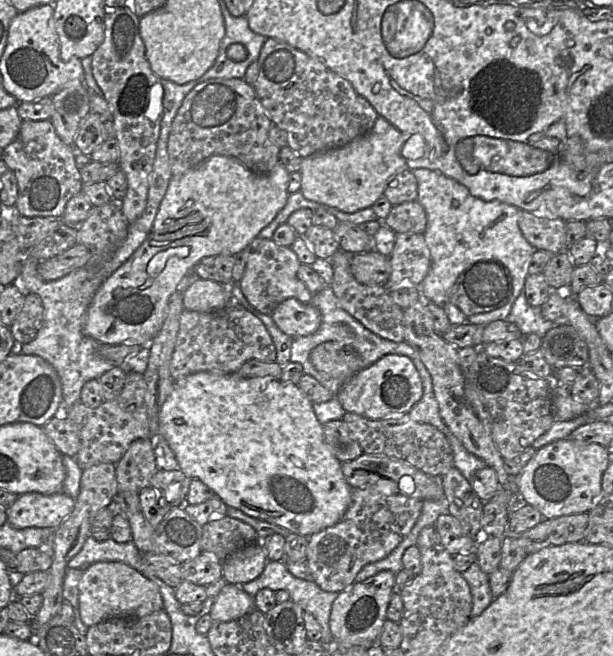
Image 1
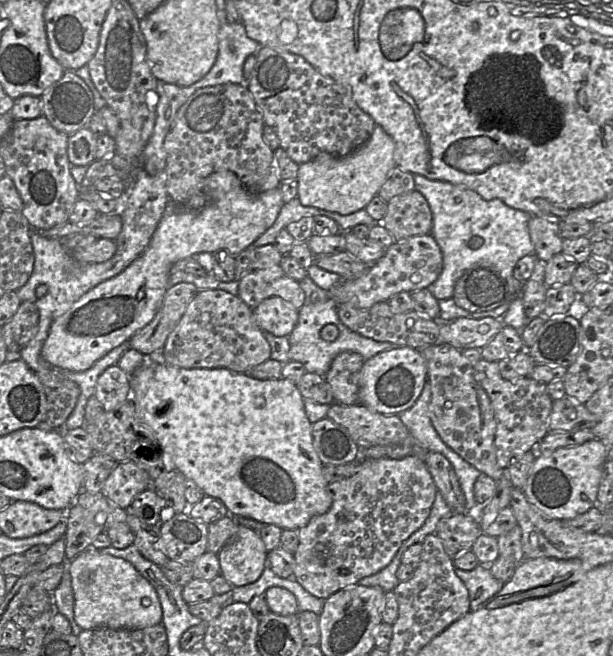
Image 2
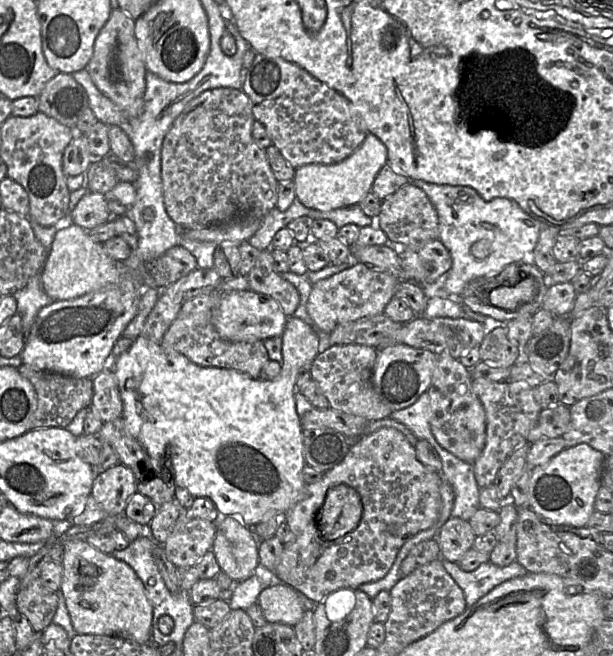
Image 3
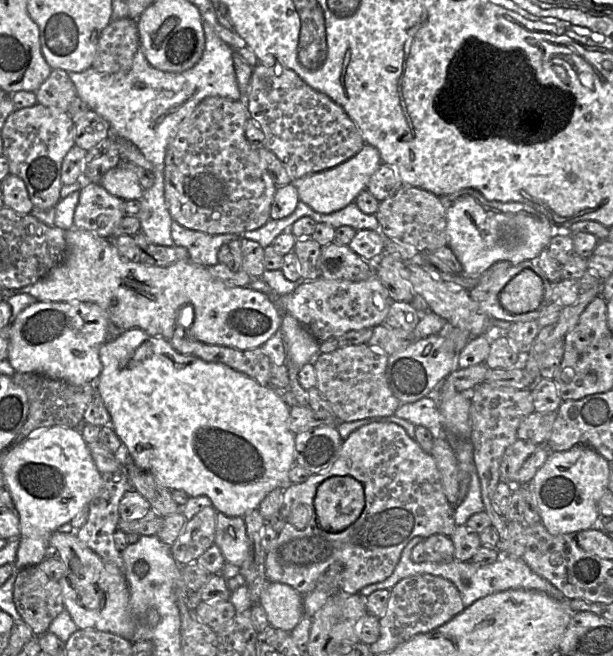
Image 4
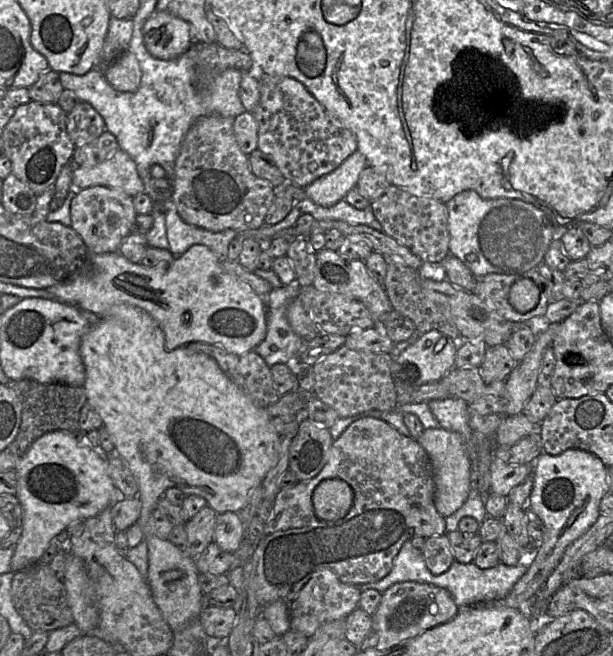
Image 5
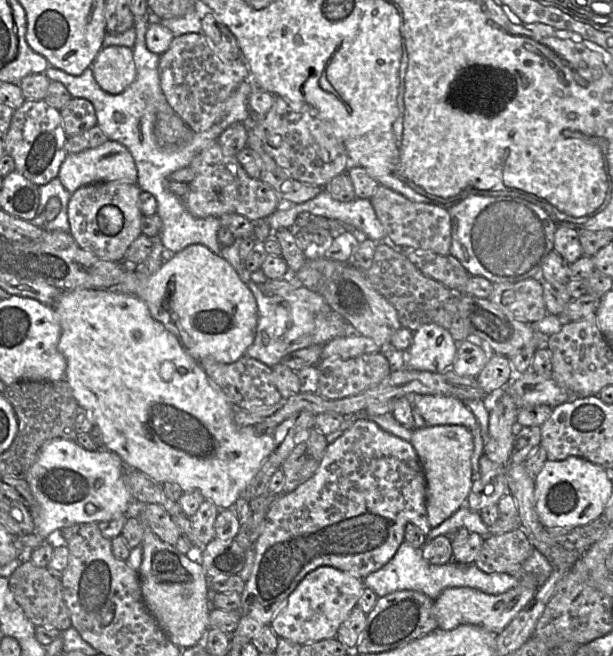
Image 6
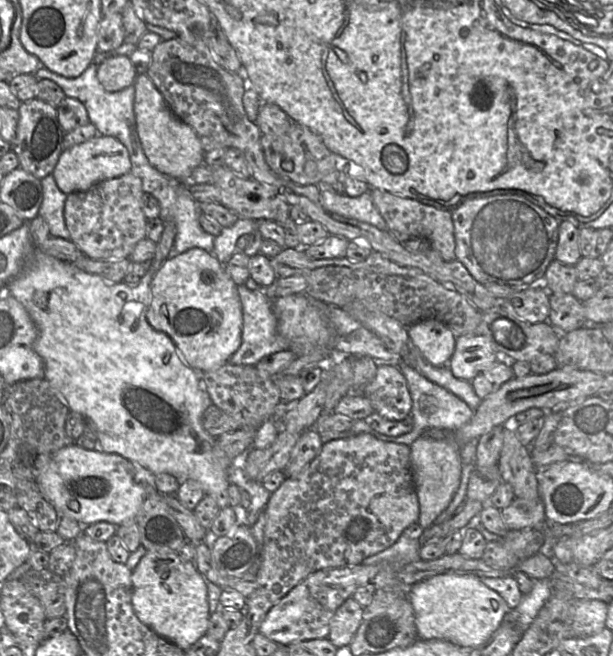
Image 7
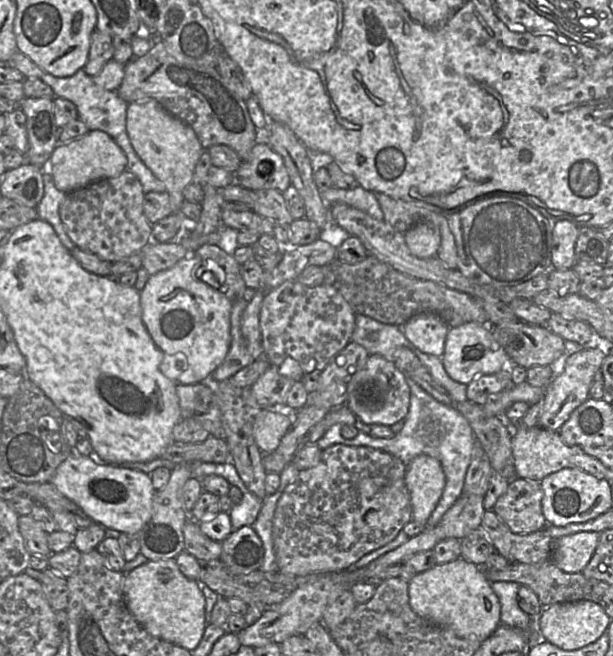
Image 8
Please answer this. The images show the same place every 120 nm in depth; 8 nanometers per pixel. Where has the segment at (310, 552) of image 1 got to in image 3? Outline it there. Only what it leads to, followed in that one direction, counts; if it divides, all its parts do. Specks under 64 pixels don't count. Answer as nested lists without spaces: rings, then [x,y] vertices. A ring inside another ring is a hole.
[[[383,427],[361,437],[357,443],[350,446],[339,464],[325,472],[318,482],[306,485],[305,497],[283,515],[290,531],[283,540],[283,552],[274,574],[284,584],[316,604],[340,589],[356,590],[362,584],[382,579],[392,567],[402,545],[412,536],[429,529],[437,522],[442,504],[441,482],[441,474],[418,460],[416,449],[399,430]],[[340,484],[346,484],[358,492],[363,512],[354,530],[329,541],[322,538],[316,526],[316,517],[317,513],[321,512],[327,491]]]

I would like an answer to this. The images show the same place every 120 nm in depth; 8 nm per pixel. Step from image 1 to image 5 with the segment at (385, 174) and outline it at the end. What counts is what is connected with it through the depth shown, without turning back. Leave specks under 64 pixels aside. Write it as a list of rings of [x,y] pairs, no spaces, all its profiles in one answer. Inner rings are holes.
[[[356,150],[337,169],[306,186],[306,198],[324,207],[336,204],[357,185],[359,175],[367,165],[366,157]]]

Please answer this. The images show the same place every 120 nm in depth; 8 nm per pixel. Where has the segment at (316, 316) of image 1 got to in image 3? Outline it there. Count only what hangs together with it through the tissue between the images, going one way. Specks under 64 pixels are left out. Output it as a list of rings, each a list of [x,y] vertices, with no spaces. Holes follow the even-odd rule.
[[[248,289],[223,293],[219,306],[213,311],[212,323],[222,339],[253,342],[281,336],[287,318],[279,303],[272,297]]]

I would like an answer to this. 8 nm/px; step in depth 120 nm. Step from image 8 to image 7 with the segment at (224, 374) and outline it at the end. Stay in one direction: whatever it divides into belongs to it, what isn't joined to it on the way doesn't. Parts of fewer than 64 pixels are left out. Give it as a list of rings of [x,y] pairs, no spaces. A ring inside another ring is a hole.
[[[246,284],[239,285],[238,292],[243,312],[242,342],[228,362],[234,365],[255,366],[265,356],[289,350],[289,342],[277,331],[273,299],[262,295],[260,288],[255,291],[248,289]]]

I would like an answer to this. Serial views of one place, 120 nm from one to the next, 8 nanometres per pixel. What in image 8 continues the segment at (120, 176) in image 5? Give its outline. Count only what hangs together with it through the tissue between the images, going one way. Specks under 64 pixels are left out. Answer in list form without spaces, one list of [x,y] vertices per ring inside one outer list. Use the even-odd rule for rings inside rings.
[[[89,130],[83,136],[59,143],[48,164],[55,187],[64,193],[86,187],[97,180],[117,177],[126,169],[125,153],[110,135],[101,130]]]

